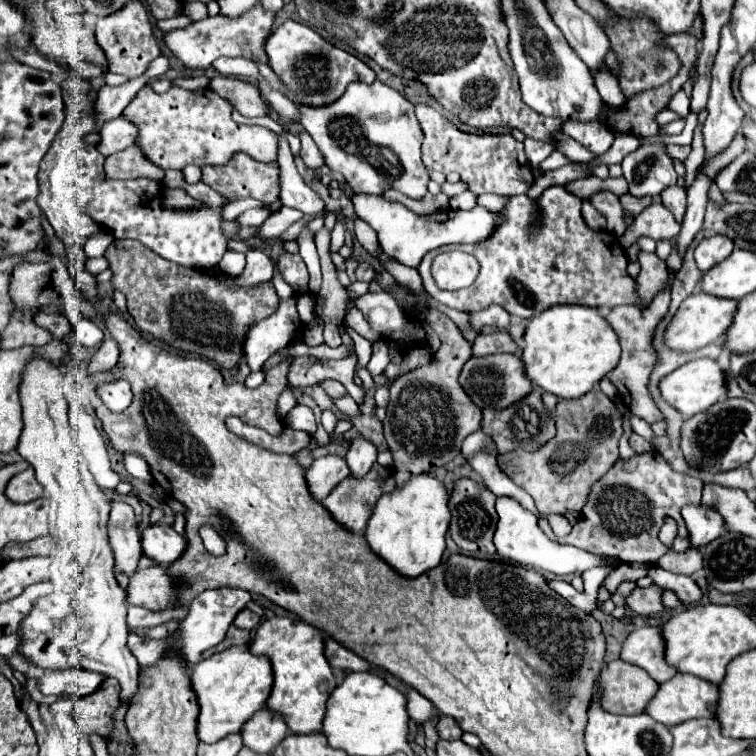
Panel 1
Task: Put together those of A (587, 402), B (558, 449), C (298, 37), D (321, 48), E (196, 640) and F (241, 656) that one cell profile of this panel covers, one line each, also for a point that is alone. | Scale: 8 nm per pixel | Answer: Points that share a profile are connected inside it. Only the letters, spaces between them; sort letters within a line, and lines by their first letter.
A B
C D
E
F

